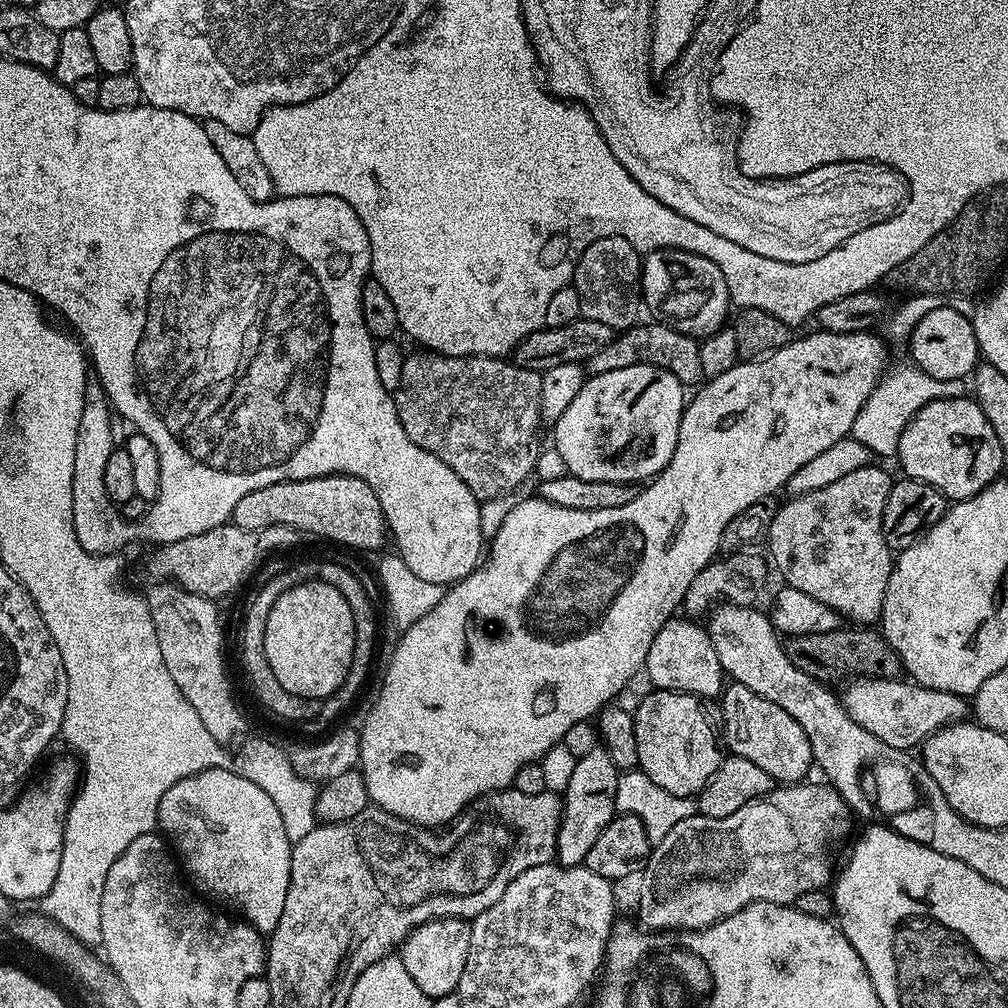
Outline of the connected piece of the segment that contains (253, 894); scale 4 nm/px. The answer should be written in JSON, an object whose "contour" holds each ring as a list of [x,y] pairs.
{"contour":[[[231,768],[202,770],[190,778],[182,778],[182,782],[174,782],[174,786],[162,794],[156,823],[159,831],[170,841],[182,865],[183,875],[197,893],[225,900],[241,908],[244,911],[243,919],[262,934],[271,934],[275,930],[286,906],[293,841],[286,834],[286,826],[282,826],[282,814],[278,814],[278,806],[274,806],[270,794],[266,794],[262,786],[254,786],[254,782],[242,778]]]}

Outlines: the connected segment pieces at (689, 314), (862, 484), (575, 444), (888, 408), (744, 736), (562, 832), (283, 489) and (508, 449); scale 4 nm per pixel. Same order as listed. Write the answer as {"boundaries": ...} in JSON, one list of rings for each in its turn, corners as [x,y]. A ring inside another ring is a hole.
{"boundaries":[[[[669,248],[645,255],[642,260],[642,300],[645,305],[656,300],[657,321],[671,325],[673,330],[693,338],[705,338],[725,327],[730,309],[722,270],[698,254]],[[668,284],[680,284],[680,296],[668,304]]],[[[876,467],[853,470],[838,478],[838,482],[822,486],[822,490],[788,498],[777,507],[766,541],[767,555],[774,568],[776,563],[787,587],[802,590],[802,594],[810,594],[810,598],[818,598],[818,602],[826,602],[826,606],[856,626],[872,626],[879,621],[886,598],[886,582],[890,582],[894,563],[893,549],[889,548],[882,531],[882,514],[894,480],[888,477],[886,469]]],[[[634,365],[609,373],[589,375],[574,402],[566,406],[566,414],[554,425],[554,449],[568,468],[567,475],[586,478],[590,482],[648,482],[660,475],[670,462],[678,442],[678,430],[686,407],[685,385],[654,365]]],[[[911,362],[900,364],[897,368],[889,367],[885,375],[881,376],[876,388],[866,398],[862,410],[858,410],[858,418],[854,418],[851,439],[862,442],[866,450],[870,450],[873,457],[896,456],[898,442],[902,438],[902,430],[926,406],[942,398],[958,398],[962,394],[962,384],[958,380],[943,380],[926,374]]],[[[732,682],[723,689],[722,711],[724,713],[723,739],[731,755],[750,758],[750,762],[754,762],[761,770],[766,770],[766,774],[770,774],[773,781],[781,785],[801,783],[807,777],[804,775],[810,770],[813,771],[814,761],[810,750],[810,738],[806,738],[806,730],[802,730],[802,726],[798,726],[798,722],[794,722],[794,718],[790,718],[790,714],[786,714],[782,706],[774,706],[774,702],[754,694],[754,690]]],[[[602,746],[590,750],[590,754],[576,757],[576,765],[568,779],[568,786],[562,793],[562,811],[556,843],[556,860],[561,868],[581,867],[598,834],[602,834],[613,816],[617,815],[615,795],[618,794],[621,775],[620,769],[614,766],[610,754]]],[[[315,476],[309,480],[283,480],[274,486],[262,486],[262,490],[250,490],[234,506],[231,523],[242,530],[257,531],[268,526],[288,526],[296,528],[300,534],[309,532],[312,536],[325,536],[336,544],[357,548],[360,552],[376,552],[389,539],[390,533],[384,523],[384,511],[374,494],[371,484],[353,476]]],[[[416,350],[413,356],[412,353],[405,355],[402,362],[402,382],[398,386],[398,390],[394,393],[396,413],[402,422],[404,431],[410,438],[410,442],[414,442],[418,446],[422,446],[422,450],[426,450],[430,454],[442,458],[442,462],[446,462],[446,466],[450,466],[450,470],[454,470],[455,476],[460,481],[466,482],[468,489],[476,495],[476,499],[483,502],[488,499],[498,498],[500,495],[515,493],[519,489],[519,484],[528,475],[533,475],[538,455],[536,431],[542,428],[540,418],[542,382],[540,378],[541,373],[534,370],[526,370],[522,366],[518,366],[516,363],[509,362],[504,358],[497,358],[495,356],[442,356],[438,352]]]]}

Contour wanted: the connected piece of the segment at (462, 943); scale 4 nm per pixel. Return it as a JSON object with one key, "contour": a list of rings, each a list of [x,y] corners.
{"contour":[[[431,920],[418,926],[404,939],[402,959],[410,978],[429,998],[453,995],[462,978],[462,966],[466,966],[466,954],[470,950],[471,923],[467,920]]]}

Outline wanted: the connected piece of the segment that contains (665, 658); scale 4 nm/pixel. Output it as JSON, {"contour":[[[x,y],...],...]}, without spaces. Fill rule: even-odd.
{"contour":[[[680,619],[667,620],[662,630],[658,630],[654,642],[650,642],[650,654],[646,654],[643,671],[648,672],[652,679],[651,687],[656,690],[665,688],[671,692],[689,692],[695,696],[719,697],[726,677],[718,662],[718,654],[714,654],[708,629],[701,625],[699,628],[695,619]]]}

